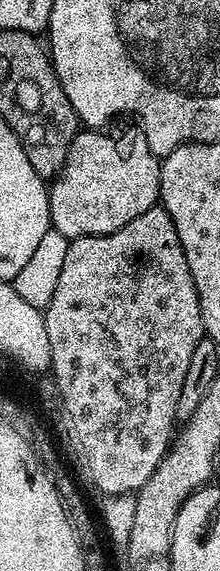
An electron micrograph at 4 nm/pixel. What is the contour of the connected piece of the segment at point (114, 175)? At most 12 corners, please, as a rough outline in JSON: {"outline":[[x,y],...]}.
{"outline":[[141,129],[79,130],[50,225],[107,235],[159,202]]}

